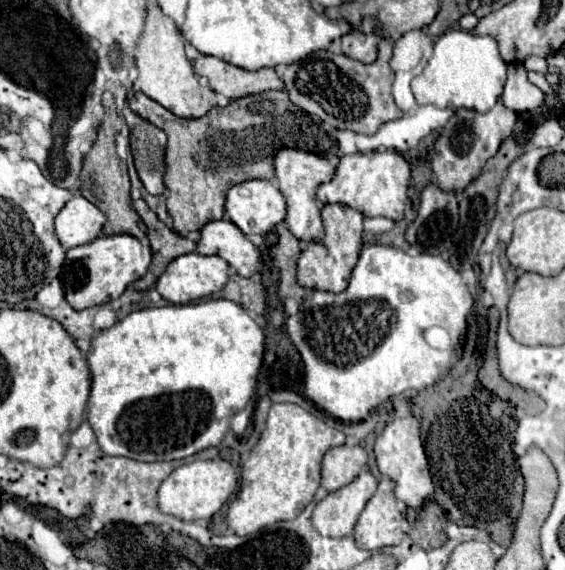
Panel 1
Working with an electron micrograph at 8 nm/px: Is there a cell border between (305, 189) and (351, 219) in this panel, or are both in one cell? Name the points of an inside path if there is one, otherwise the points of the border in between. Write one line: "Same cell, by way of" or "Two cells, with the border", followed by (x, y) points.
Two cells, with the border (304, 245), (307, 243), (323, 242), (325, 230), (323, 227), (323, 220), (321, 219), (322, 206)

